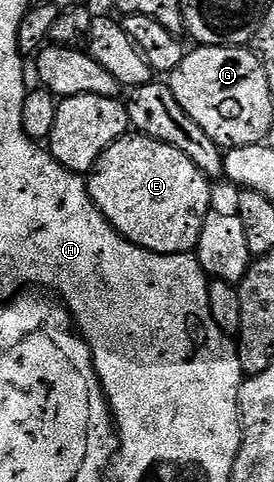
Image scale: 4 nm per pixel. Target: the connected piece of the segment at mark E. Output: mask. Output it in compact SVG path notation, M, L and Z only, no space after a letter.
M127 132L120 140L116 140L116 144L112 144L112 148L108 148L104 156L96 160L85 181L91 200L112 226L132 244L157 254L191 253L198 245L204 220L212 209L211 179L204 177L200 168L196 168L196 164L192 164L184 152L164 144L159 138L137 132Z

